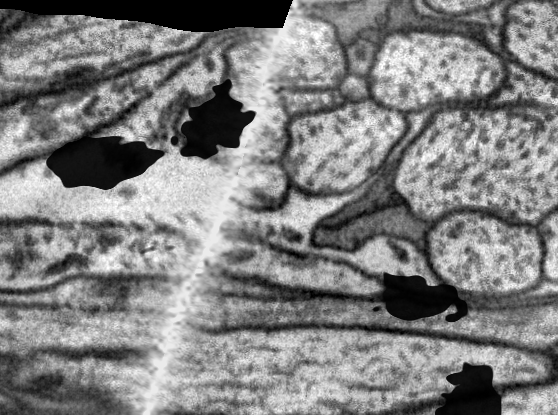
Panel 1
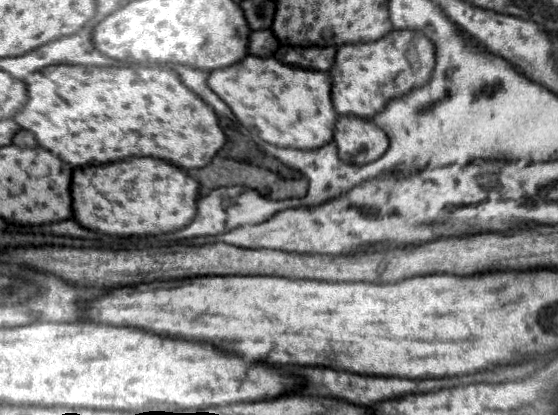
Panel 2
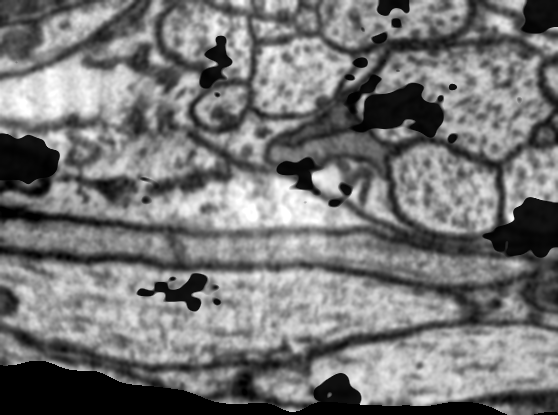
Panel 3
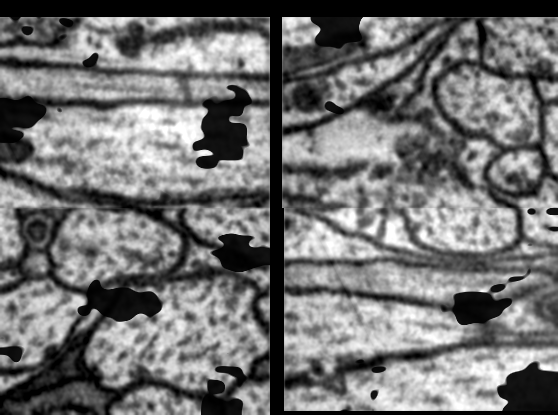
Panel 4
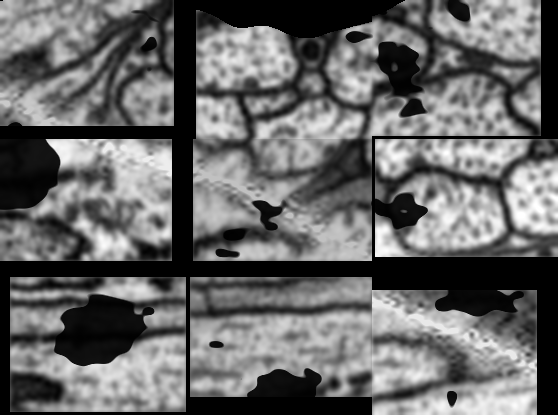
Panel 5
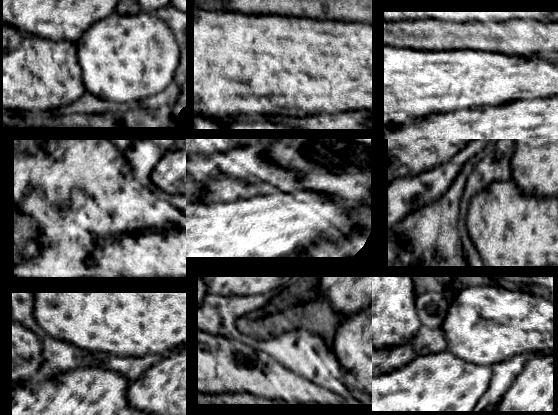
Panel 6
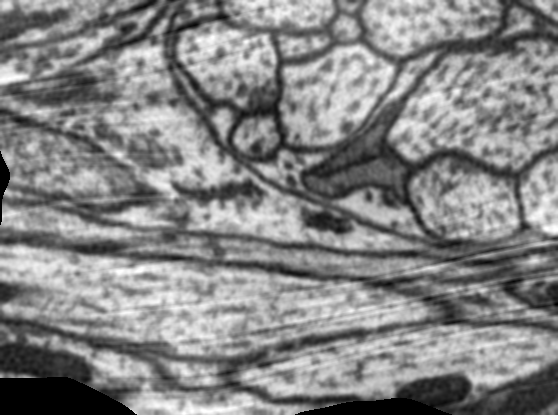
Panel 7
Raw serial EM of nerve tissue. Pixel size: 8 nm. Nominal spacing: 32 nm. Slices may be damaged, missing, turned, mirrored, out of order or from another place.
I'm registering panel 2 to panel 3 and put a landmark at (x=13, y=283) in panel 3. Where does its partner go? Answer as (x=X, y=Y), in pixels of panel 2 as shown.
(x=537, y=299)

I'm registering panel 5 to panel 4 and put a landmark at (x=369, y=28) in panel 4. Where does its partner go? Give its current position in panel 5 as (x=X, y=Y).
(x=51, y=41)

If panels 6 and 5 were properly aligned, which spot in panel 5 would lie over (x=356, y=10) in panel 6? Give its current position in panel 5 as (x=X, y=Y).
(x=240, y=298)

